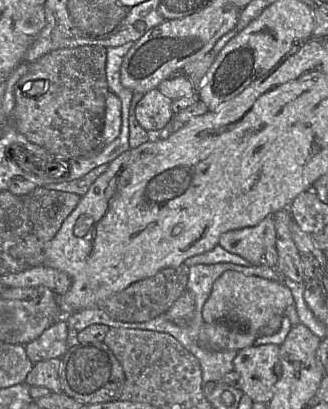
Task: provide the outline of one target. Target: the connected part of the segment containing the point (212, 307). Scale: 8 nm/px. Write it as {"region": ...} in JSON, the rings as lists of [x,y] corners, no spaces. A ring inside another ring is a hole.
{"region":[[[225,271],[212,286],[212,291],[203,305],[202,318],[204,323],[225,320],[236,327],[247,331],[258,331],[276,315],[284,315],[287,307],[293,304],[291,290],[282,283],[268,280],[254,275],[245,275],[238,271]]]}

